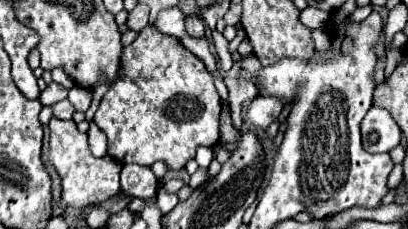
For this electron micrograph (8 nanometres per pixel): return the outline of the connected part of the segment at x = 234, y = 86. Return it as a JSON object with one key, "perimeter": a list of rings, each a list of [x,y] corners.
{"perimeter":[[[235,75],[225,77],[225,85],[229,89],[229,103],[231,103],[231,117],[236,129],[243,124],[241,118],[241,105],[257,95],[255,85],[249,79],[239,79]]]}

